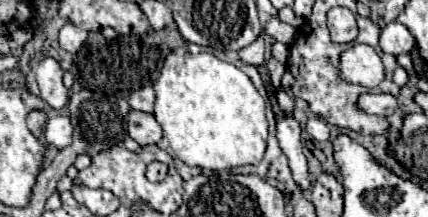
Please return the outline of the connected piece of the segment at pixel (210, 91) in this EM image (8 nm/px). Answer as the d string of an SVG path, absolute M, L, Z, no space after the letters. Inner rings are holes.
M172 52L164 60L160 78L154 84L154 88L156 88L154 116L166 136L166 138L162 137L158 146L172 156L176 169L184 181L201 174L202 170L220 172L220 170L232 170L246 164L260 164L266 152L266 138L268 138L266 102L260 96L260 92L254 88L250 78L242 70L238 70L234 64L218 60L214 54L208 54L208 52L188 54L188 56L180 56L178 52ZM178 160L184 166L188 166L190 170L188 174L180 172Z

